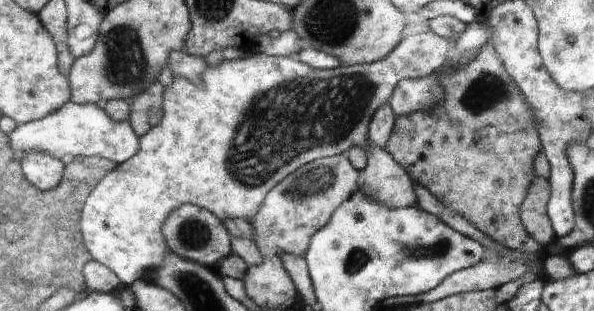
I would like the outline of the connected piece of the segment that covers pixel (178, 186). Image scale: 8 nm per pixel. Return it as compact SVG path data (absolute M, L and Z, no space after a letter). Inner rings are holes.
M411 28L411 30L407 30L407 36L403 36L399 45L389 56L381 61L362 65L351 65L350 67L339 65L328 69L315 69L293 57L280 57L252 52L253 56L249 55L241 58L241 60L221 60L217 66L207 66L207 74L201 75L201 78L203 78L201 86L195 86L193 82L187 82L187 78L174 74L171 86L165 87L162 94L163 114L159 124L150 128L149 132L146 132L140 138L139 152L135 153L133 157L123 162L123 164L117 164L117 168L107 173L105 178L99 182L99 185L87 197L86 206L82 212L82 233L85 235L86 246L90 249L93 260L112 270L121 278L122 284L127 284L127 287L129 287L133 282L142 279L143 272L151 270L165 261L169 247L166 245L163 226L175 209L179 209L179 207L189 203L210 210L224 221L226 218L243 218L243 220L250 222L250 218L259 210L265 195L277 182L281 182L281 178L285 178L287 174L291 174L293 170L297 170L299 166L303 166L303 164L307 164L311 160L315 161L323 157L332 157L333 155L345 155L351 146L361 146L362 149L365 149L368 158L368 165L370 166L368 175L364 175L361 178L362 192L368 199L373 199L391 208L416 206L418 195L414 191L414 180L410 177L410 173L393 158L392 154L370 141L370 122L373 120L375 112L389 102L395 88L403 79L422 79L441 70L446 64L449 45L449 40L436 35L431 29L429 32L413 34L413 28Z

